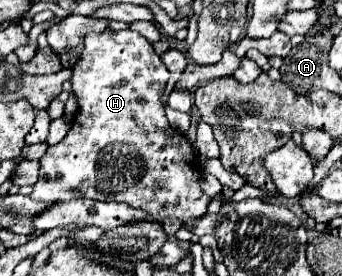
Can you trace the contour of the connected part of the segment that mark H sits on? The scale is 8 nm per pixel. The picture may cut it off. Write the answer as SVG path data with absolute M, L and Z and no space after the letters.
M130 28L126 30L104 30L104 32L92 32L86 36L86 46L84 46L84 52L82 52L82 58L80 62L72 68L72 90L74 94L78 96L78 112L74 116L74 122L72 122L72 128L68 130L68 134L64 136L64 140L60 140L58 144L50 146L48 152L40 158L40 174L38 174L38 182L32 186L32 192L30 192L30 198L32 200L40 200L40 202L56 202L56 200L68 200L68 198L92 198L92 200L98 200L98 202L124 202L132 208L140 208L148 214L154 214L158 218L178 218L178 220L188 220L188 218L200 218L208 204L210 204L210 198L200 190L200 168L196 164L196 152L192 148L192 144L188 142L188 138L176 130L172 130L166 114L164 114L164 104L162 104L162 94L164 94L164 88L166 88L166 82L168 82L168 68L164 66L164 62L160 60L160 56L154 52L152 44L140 34L140 32L134 32Z

